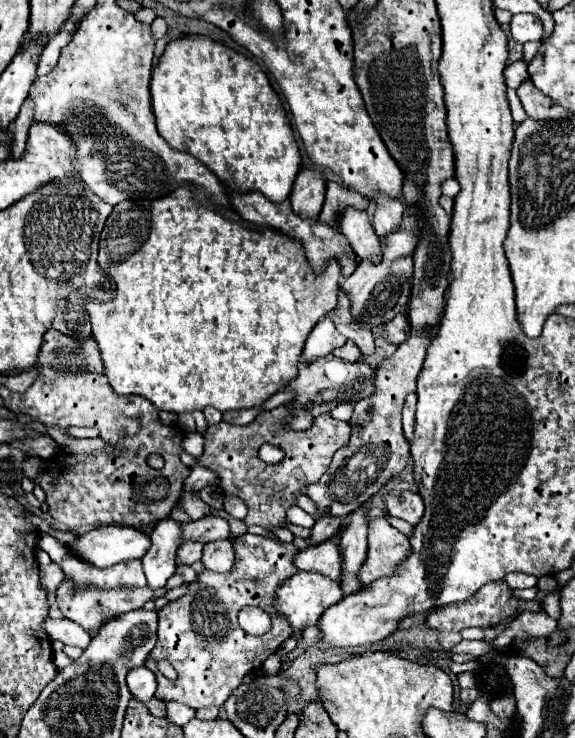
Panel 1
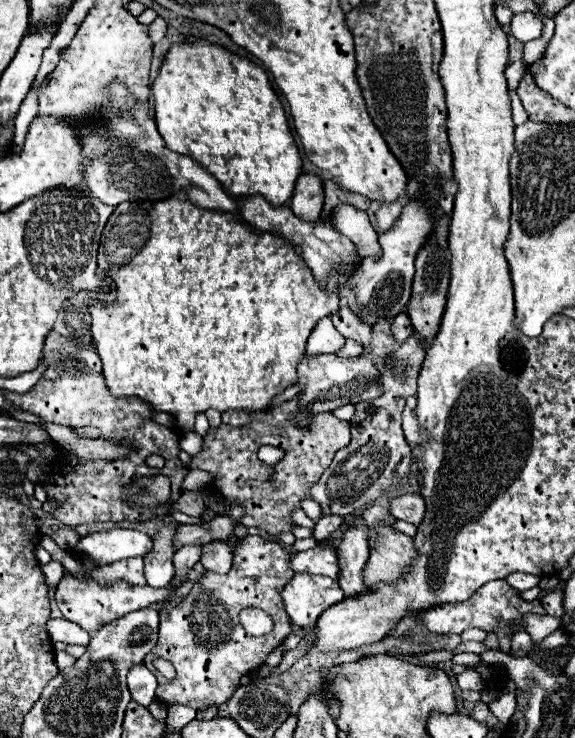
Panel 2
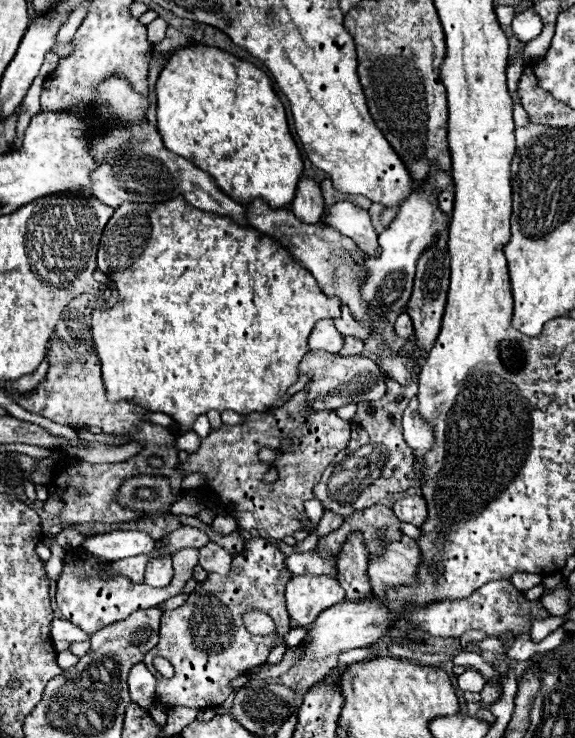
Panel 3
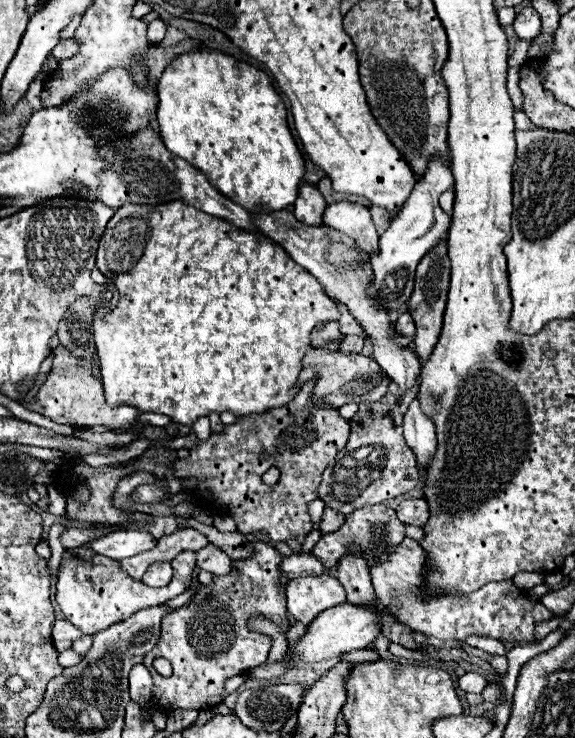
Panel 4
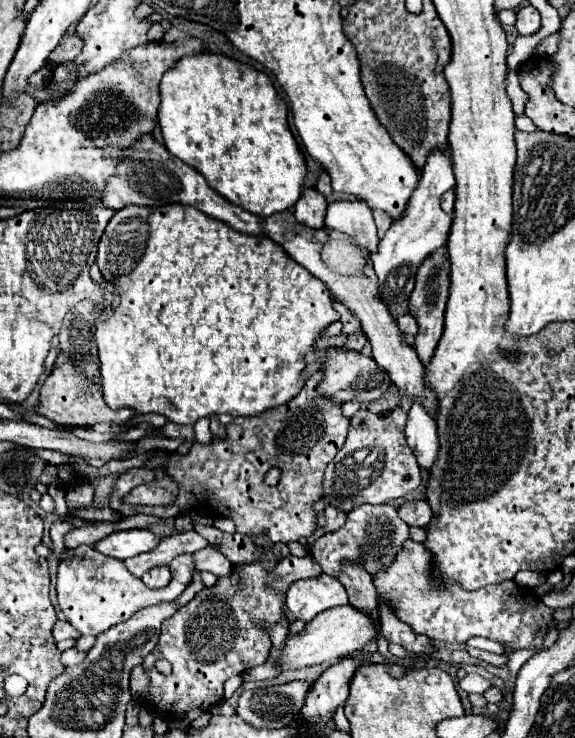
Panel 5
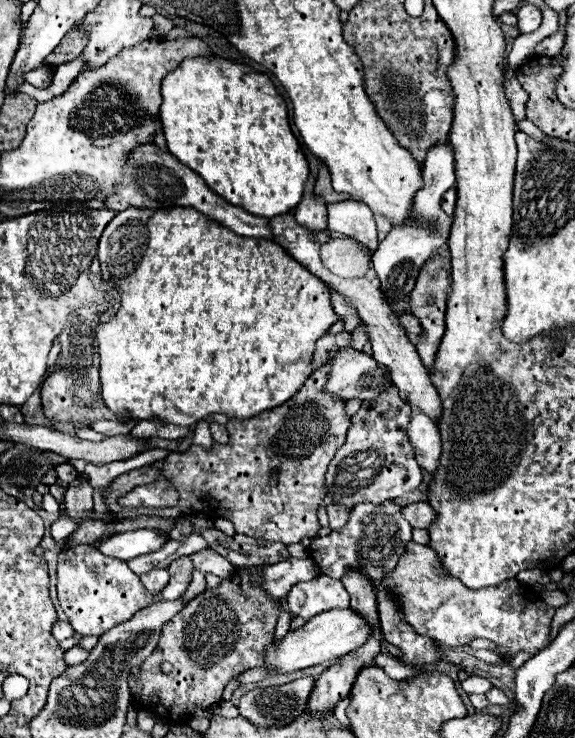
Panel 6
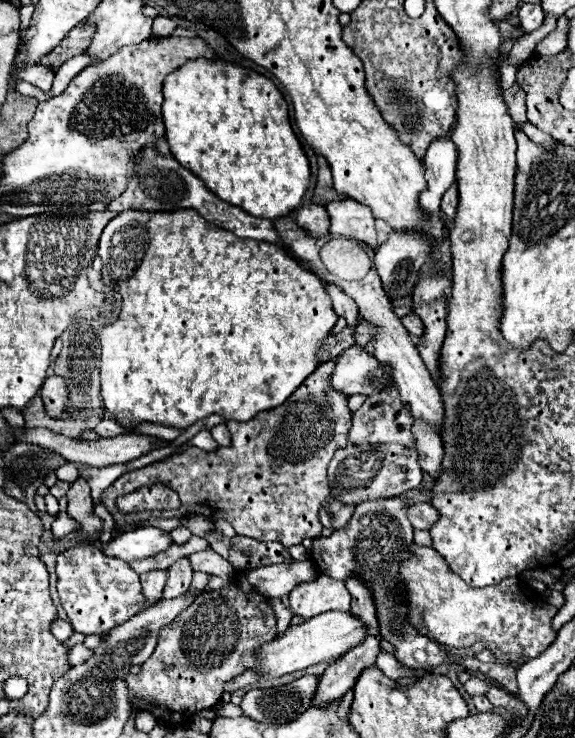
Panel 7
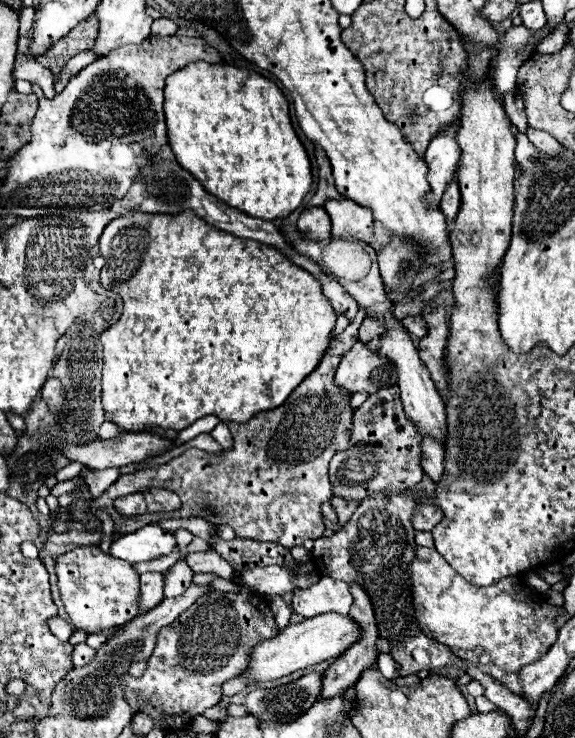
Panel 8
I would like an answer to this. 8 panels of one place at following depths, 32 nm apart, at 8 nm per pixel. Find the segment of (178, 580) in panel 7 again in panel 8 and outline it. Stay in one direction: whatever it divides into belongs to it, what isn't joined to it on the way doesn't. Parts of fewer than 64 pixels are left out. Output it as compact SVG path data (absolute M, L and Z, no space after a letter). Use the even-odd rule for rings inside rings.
M180 560L172 566L172 570L166 572L166 580L164 580L164 598L176 598L180 594L186 592L186 588L192 582L192 568L188 566L186 560Z

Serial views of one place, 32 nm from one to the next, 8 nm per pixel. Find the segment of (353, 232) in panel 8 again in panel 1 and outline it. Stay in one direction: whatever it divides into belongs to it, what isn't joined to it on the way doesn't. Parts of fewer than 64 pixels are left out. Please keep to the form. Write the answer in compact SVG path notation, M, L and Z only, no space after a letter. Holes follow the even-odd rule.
M346 208L340 216L340 232L348 238L360 260L370 260L372 264L380 262L382 246L364 210Z

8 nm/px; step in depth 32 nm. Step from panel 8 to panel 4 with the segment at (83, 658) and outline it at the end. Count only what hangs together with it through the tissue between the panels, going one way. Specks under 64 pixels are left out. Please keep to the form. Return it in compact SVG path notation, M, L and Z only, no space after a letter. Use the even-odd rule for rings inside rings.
M64 650L64 652L60 652L58 662L62 668L68 668L68 666L76 666L76 662L80 662L80 658L82 656L78 656L74 650Z

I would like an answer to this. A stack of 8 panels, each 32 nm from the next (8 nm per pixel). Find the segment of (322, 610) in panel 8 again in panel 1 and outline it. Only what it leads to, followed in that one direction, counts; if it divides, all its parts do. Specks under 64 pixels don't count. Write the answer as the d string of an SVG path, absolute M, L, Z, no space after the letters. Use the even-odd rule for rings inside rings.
M298 572L276 588L276 598L272 606L280 616L286 618L286 622L292 626L294 632L304 632L308 626L316 626L324 610L334 606L342 598L344 598L344 592L340 590L338 582L332 582L326 576L320 576L314 572Z

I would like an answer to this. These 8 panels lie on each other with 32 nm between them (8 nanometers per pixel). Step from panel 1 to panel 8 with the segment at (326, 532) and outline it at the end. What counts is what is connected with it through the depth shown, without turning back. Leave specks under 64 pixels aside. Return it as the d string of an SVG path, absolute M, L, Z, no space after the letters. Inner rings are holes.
M332 498L330 504L332 504L332 508L334 508L336 516L338 516L336 524L340 524L340 526L344 526L348 522L348 518L354 514L354 510L358 506L358 502L344 502L342 498Z

